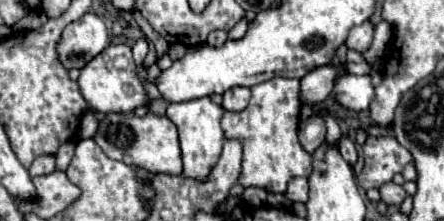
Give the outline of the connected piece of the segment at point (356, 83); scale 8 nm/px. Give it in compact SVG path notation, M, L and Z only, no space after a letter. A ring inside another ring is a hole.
M343 75L337 81L333 95L343 107L353 111L365 111L375 97L371 75Z

